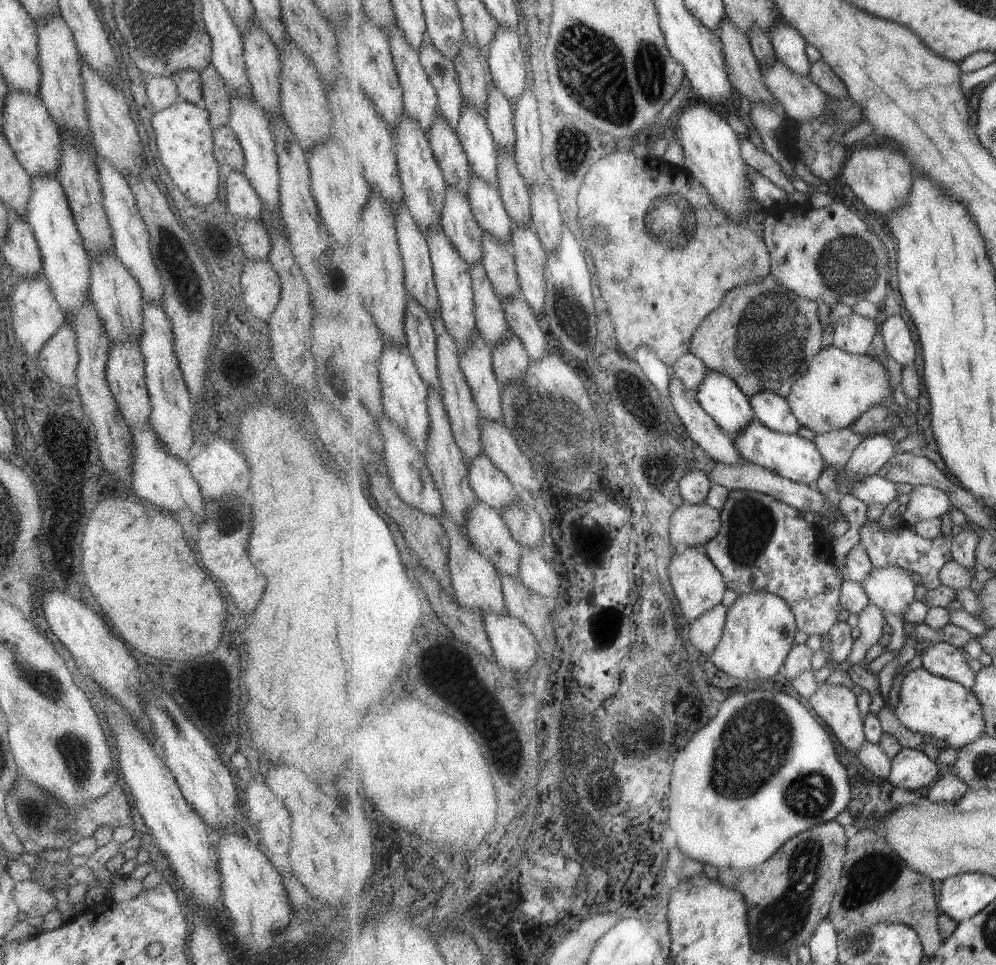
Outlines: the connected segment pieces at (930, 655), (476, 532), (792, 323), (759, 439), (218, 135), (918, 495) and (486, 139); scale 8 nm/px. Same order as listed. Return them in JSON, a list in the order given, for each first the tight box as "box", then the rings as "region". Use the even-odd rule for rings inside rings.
[{"box":[920,643,978,690],"region":[[[947,643],[929,644],[920,652],[920,660],[923,667],[937,676],[957,681],[969,690],[975,686],[978,672],[967,664],[960,648]]]},{"box":[467,501,522,580],"region":[[[479,501],[467,512],[467,531],[473,546],[485,554],[497,572],[507,572],[521,580],[522,544],[519,544],[499,510]]]},{"box":[690,275,824,397],"region":[[[769,275],[763,282],[743,284],[728,292],[723,304],[703,320],[701,328],[697,328],[690,351],[704,360],[711,370],[721,370],[729,374],[744,389],[748,397],[765,390],[788,397],[795,382],[807,372],[813,356],[819,354],[819,350],[824,346],[824,324],[819,318],[817,308],[819,308],[817,300],[798,297],[789,288],[781,286],[777,278]]]},{"box":[734,419,828,485],"region":[[[754,419],[745,432],[737,434],[734,438],[737,450],[741,456],[752,464],[763,466],[792,480],[793,482],[807,485],[818,482],[820,475],[828,465],[820,453],[819,447],[814,440],[808,440],[799,436],[799,434],[789,434],[777,432],[763,424],[761,420]]]},{"box":[211,126,244,172],"region":[[[228,126],[212,129],[211,136],[212,153],[217,161],[219,168],[225,170],[235,170],[235,172],[243,172],[244,156],[243,151],[235,134]]]},{"box":[902,485,952,527],"region":[[[917,485],[912,488],[902,520],[904,524],[914,527],[919,521],[945,516],[952,505],[947,492],[932,485]]]},{"box":[457,103,499,185],"region":[[[463,103],[463,116],[457,126],[457,134],[471,162],[472,172],[498,185],[499,152],[486,114]]]}]

